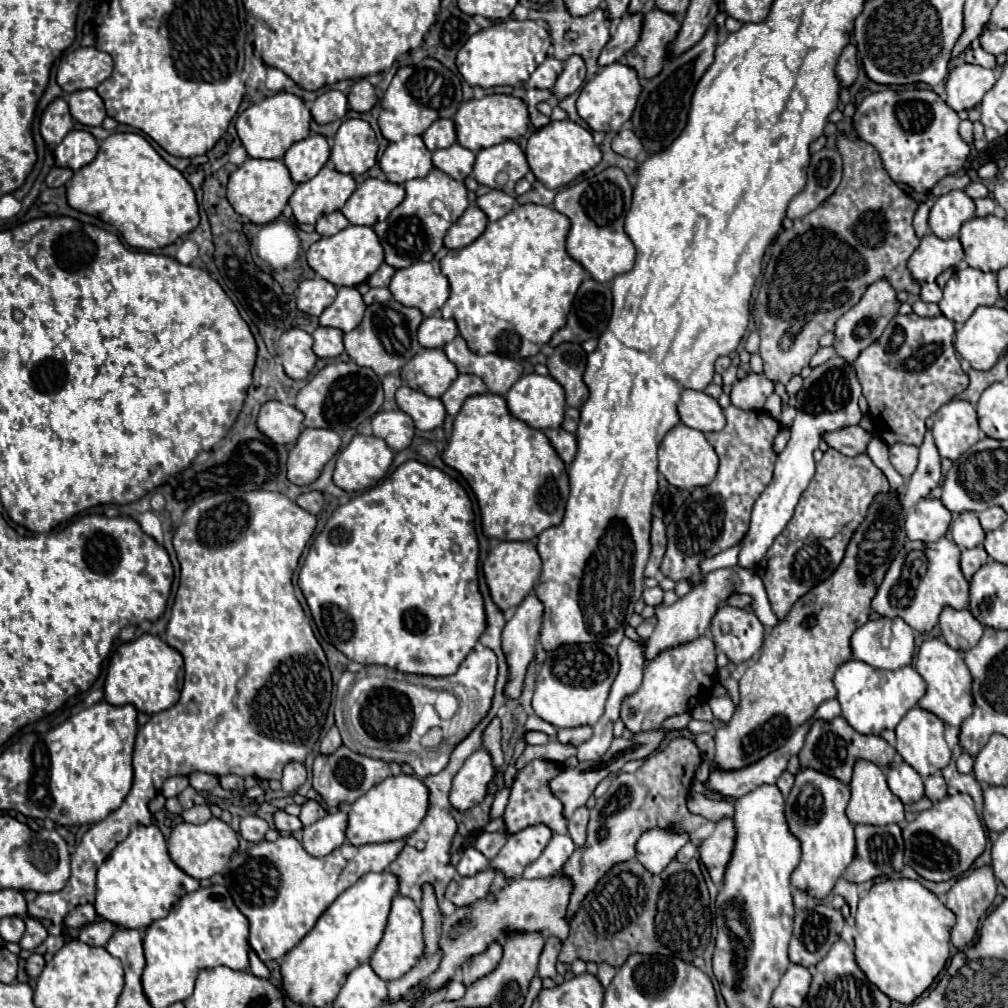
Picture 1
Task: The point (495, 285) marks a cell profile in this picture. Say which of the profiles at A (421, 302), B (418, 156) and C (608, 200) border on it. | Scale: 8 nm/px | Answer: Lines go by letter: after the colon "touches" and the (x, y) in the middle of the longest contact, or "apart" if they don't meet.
A: touches (448, 285)
B: apart
C: touches (566, 239)

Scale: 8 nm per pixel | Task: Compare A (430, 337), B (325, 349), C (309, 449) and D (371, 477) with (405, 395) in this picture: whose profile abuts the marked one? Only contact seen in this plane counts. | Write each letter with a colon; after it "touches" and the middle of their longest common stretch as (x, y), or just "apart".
A: apart
B: apart
C: apart
D: apart

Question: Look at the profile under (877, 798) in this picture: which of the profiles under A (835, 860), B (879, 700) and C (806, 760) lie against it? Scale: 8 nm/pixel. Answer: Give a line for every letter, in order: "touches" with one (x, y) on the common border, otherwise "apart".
A: touches (847, 804)
B: apart
C: touches (866, 760)

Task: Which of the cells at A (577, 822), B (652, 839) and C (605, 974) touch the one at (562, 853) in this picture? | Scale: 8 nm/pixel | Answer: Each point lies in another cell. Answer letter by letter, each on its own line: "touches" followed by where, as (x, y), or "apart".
A: touches (572, 839)
B: apart
C: apart

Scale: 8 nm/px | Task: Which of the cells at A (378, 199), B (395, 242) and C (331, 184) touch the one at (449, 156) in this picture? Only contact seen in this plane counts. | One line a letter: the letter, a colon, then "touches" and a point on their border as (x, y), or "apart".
A: apart
B: touches (448, 175)
C: apart

